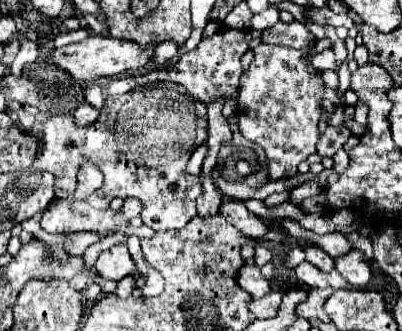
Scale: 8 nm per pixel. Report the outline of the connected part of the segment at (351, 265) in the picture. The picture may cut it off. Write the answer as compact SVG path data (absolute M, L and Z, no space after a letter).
M351 249L349 253L335 259L335 269L345 277L345 281L353 287L365 287L373 279L371 265L363 259L363 253Z

